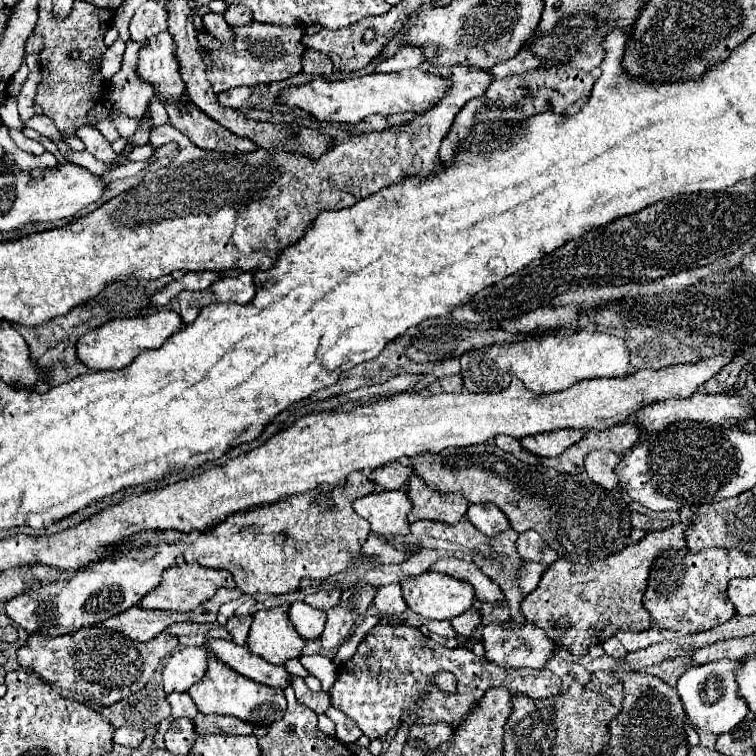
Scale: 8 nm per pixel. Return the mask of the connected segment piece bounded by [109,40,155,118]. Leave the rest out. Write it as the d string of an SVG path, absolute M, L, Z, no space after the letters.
M127 42L121 70L109 80L109 100L113 108L121 114L127 114L131 118L143 118L147 112L149 100L155 96L155 90L147 80L139 80L139 74L135 74L135 64L139 58L139 48L147 42Z

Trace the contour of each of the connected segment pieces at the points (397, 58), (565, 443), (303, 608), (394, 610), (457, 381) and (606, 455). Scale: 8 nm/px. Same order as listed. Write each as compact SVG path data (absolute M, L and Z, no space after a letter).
M405 46L405 48L399 48L391 58L385 58L381 60L373 72L399 72L399 70L405 70L405 68L419 68L423 62L421 62L421 52L417 52L417 48L413 46Z
M553 430L521 438L521 444L523 448L537 456L559 456L563 450L577 444L583 436L585 436L583 430Z
M305 602L291 604L287 616L303 640L317 640L325 628L325 612Z
M401 584L381 586L373 602L382 617L398 617L407 610L407 604L401 594Z
M459 374L443 376L431 384L431 392L463 392L463 380Z
M595 450L585 458L585 474L595 480L595 484L603 488L617 488L615 466L619 464L619 456L613 452Z

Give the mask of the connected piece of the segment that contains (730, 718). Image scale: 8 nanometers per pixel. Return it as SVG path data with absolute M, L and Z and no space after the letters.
M715 660L701 666L693 666L679 678L677 694L693 726L719 736L723 732L733 730L749 714L749 708L745 700L739 696L739 690L735 684L735 670L741 664L743 664L741 660Z

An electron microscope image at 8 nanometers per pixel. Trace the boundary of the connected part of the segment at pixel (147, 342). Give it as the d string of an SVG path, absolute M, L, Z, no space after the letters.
M159 310L151 316L135 316L135 318L115 318L99 328L93 328L85 332L75 348L77 348L77 358L91 370L111 370L111 368L123 368L133 362L133 358L141 350L149 348L159 348L171 334L181 330L181 318L173 310Z

